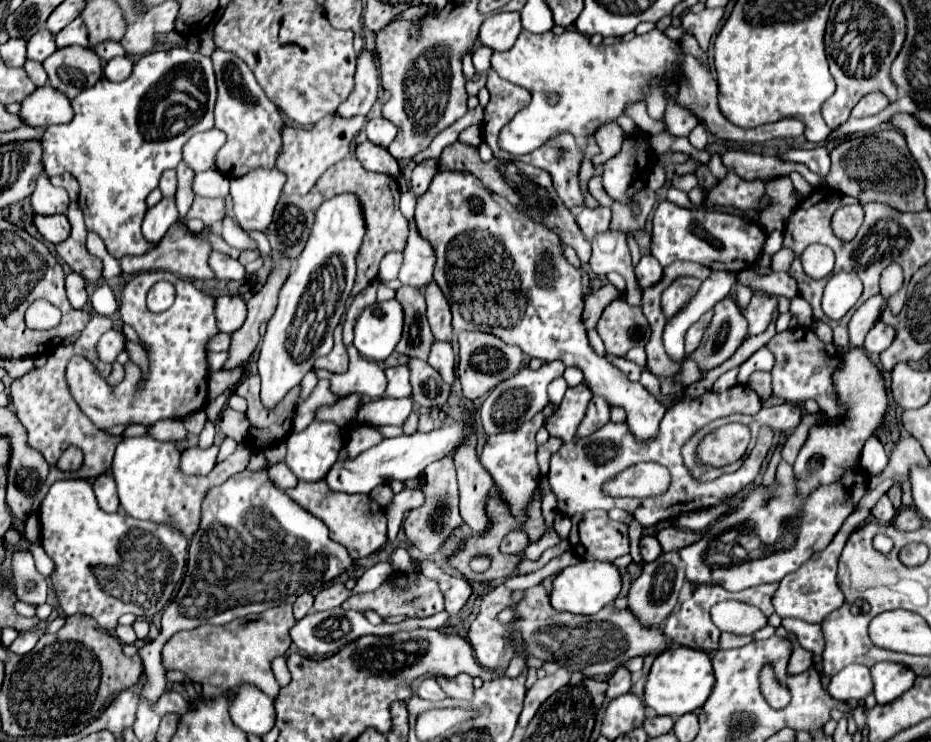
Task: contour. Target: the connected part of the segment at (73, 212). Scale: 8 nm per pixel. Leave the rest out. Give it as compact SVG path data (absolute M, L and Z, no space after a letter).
M70 204L68 212L66 212L68 220L70 220L70 236L56 244L56 252L58 256L78 274L82 274L90 284L96 284L102 278L102 260L92 256L86 250L86 226L84 226L84 218L82 218L82 210L78 204Z

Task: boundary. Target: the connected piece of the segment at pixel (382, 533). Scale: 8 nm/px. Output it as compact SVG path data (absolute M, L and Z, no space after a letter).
M324 480L320 482L298 482L296 488L290 488L286 492L298 506L302 506L312 516L320 518L328 530L332 540L338 544L344 544L348 554L358 560L374 554L382 548L386 538L386 514L384 510L368 496L368 494L346 494L346 492L334 492L328 488Z

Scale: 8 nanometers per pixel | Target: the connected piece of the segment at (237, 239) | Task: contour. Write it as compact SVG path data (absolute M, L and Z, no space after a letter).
M230 216L222 220L222 236L230 246L236 246L240 250L256 250L256 242L250 240L238 226L234 226Z

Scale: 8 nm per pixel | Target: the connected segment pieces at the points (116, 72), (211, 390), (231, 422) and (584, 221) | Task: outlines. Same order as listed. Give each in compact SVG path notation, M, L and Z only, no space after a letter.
M118 56L116 60L110 60L104 68L104 76L112 82L122 82L126 80L130 74L132 74L132 68L134 68L134 62L132 58L128 56Z
M240 364L238 368L232 368L232 370L224 370L220 368L218 372L210 372L210 382L208 382L208 398L214 400L216 396L224 394L226 390L232 390L240 384L240 380L244 378L244 364Z
M224 408L222 416L218 420L218 426L228 438L240 442L240 440L244 440L250 424L248 424L248 418L242 412L236 412L232 408Z
M582 208L576 214L576 224L580 226L586 240L592 240L598 232L608 230L610 226L610 208Z

